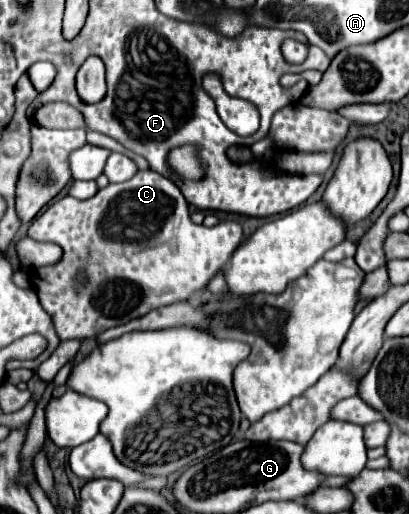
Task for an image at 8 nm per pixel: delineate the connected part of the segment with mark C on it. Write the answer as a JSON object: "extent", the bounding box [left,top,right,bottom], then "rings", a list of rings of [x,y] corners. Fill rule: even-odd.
{"extent":[28,171,242,339],"rings":[[[138,171],[130,181],[108,185],[94,197],[80,201],[64,197],[50,205],[42,215],[34,219],[28,229],[28,237],[34,241],[58,243],[64,255],[58,265],[36,269],[30,277],[32,287],[38,293],[42,307],[50,313],[58,337],[64,339],[90,339],[110,327],[128,323],[130,319],[144,317],[146,313],[190,299],[196,291],[202,291],[208,281],[228,263],[232,251],[242,241],[242,227],[236,221],[222,221],[216,227],[194,225],[188,215],[188,203],[180,187],[168,177],[154,171]],[[86,269],[88,285],[82,293],[76,293],[76,273]]]}

